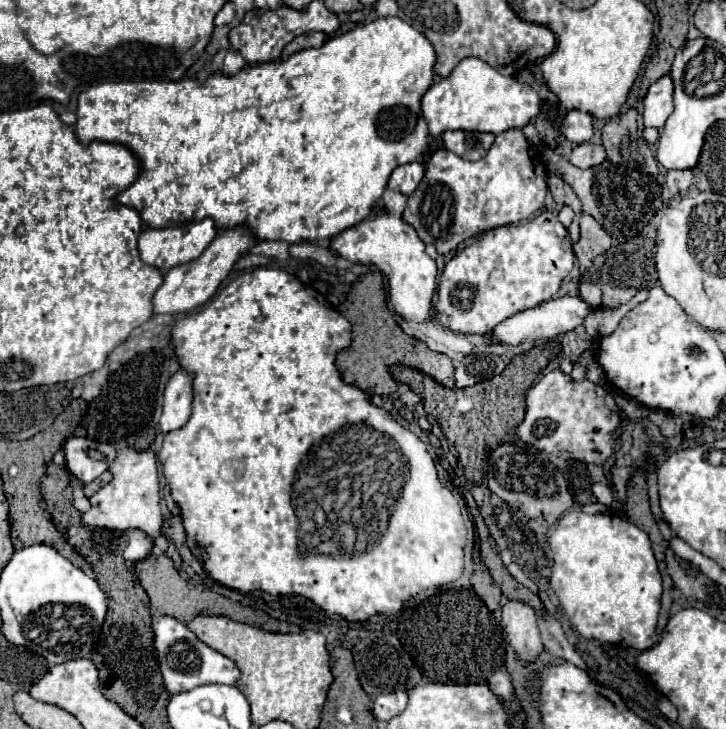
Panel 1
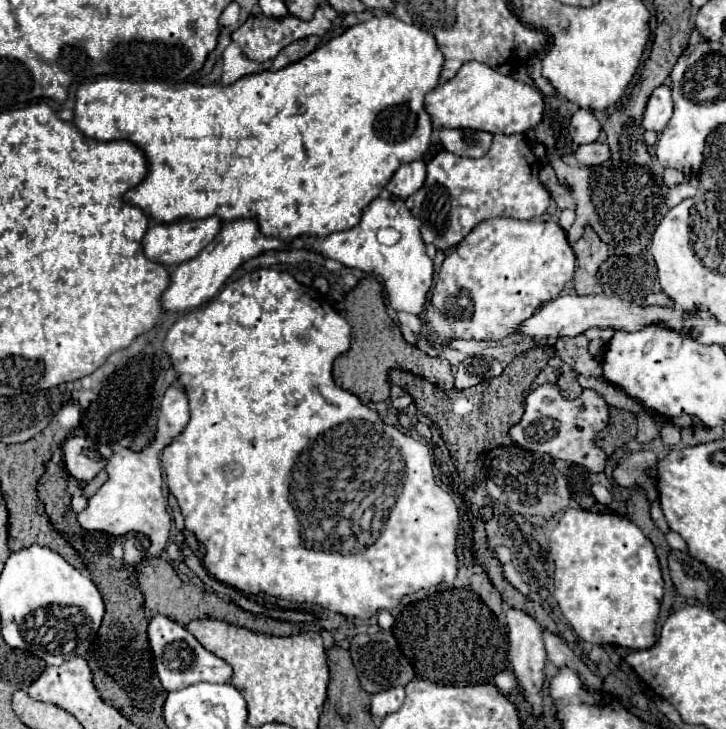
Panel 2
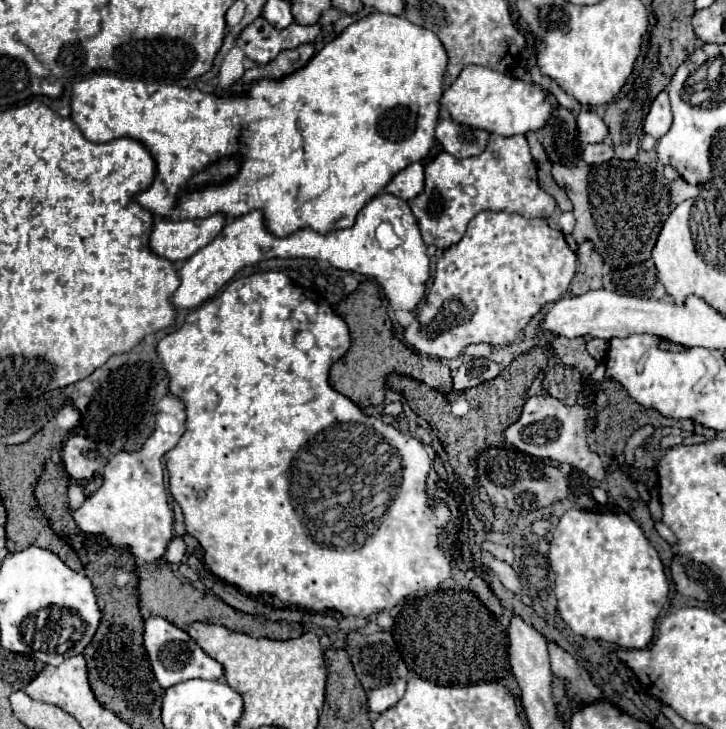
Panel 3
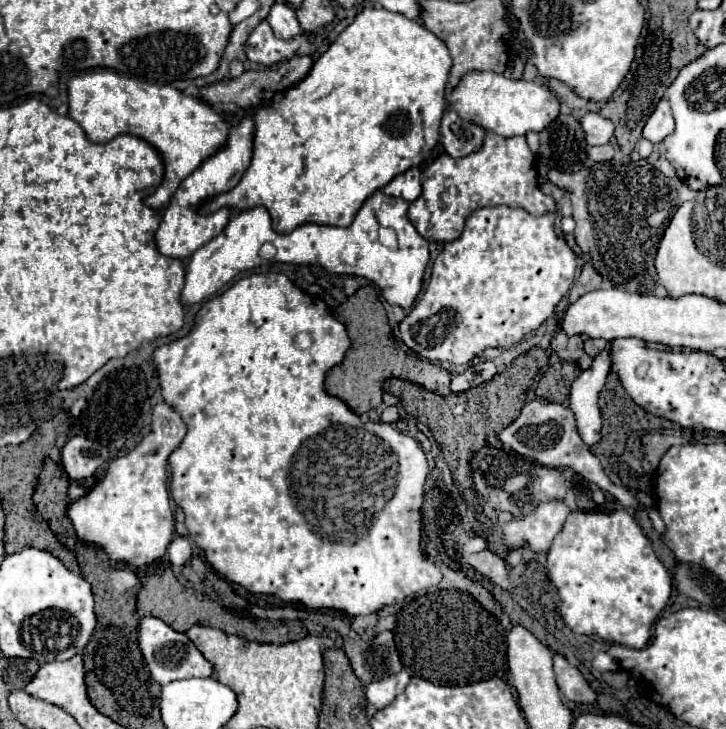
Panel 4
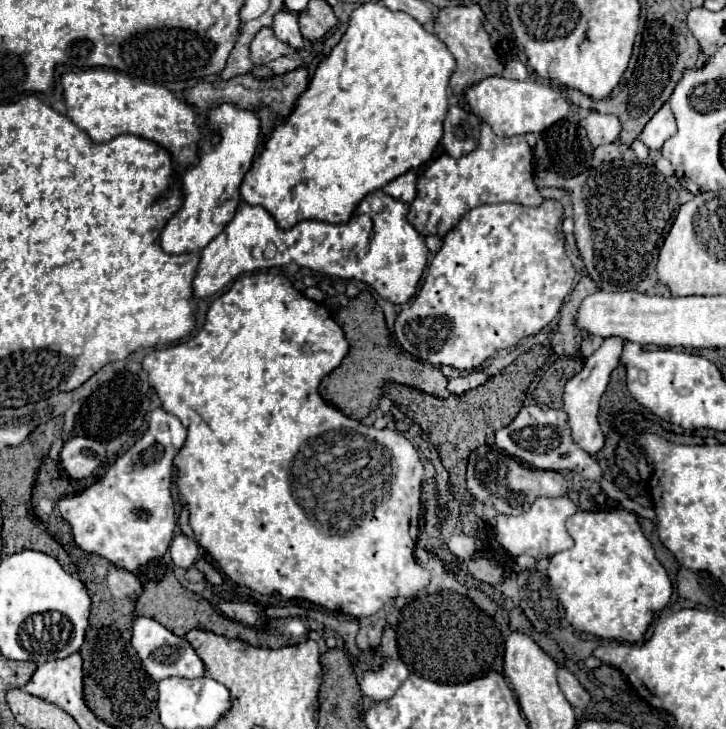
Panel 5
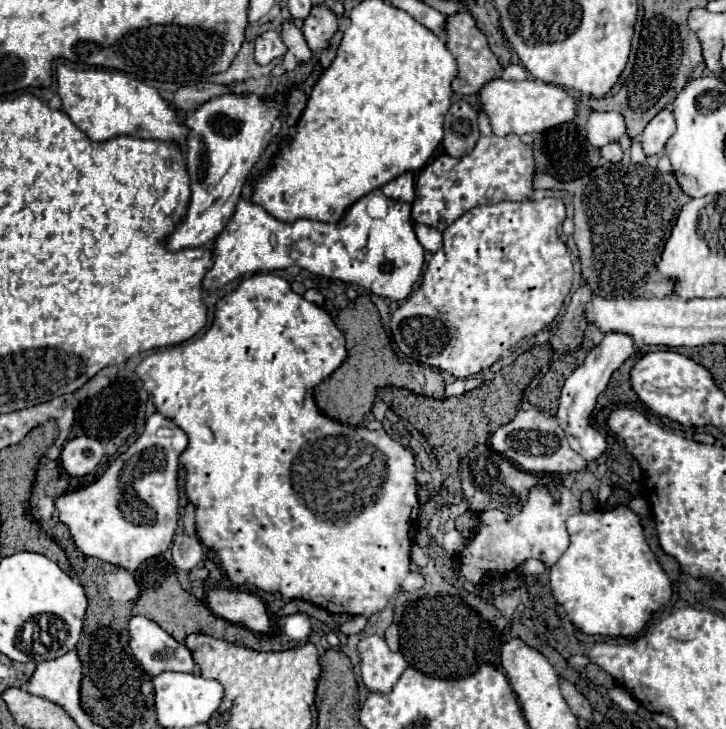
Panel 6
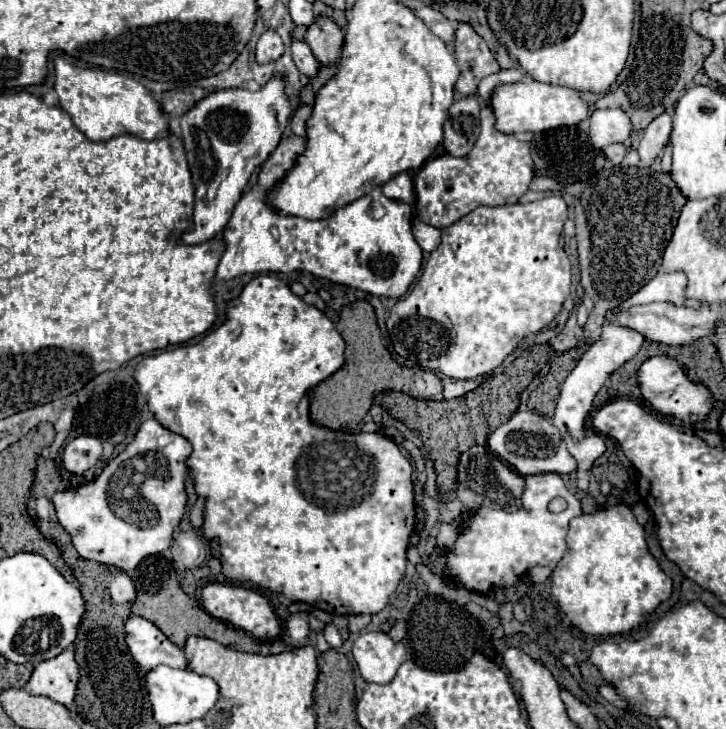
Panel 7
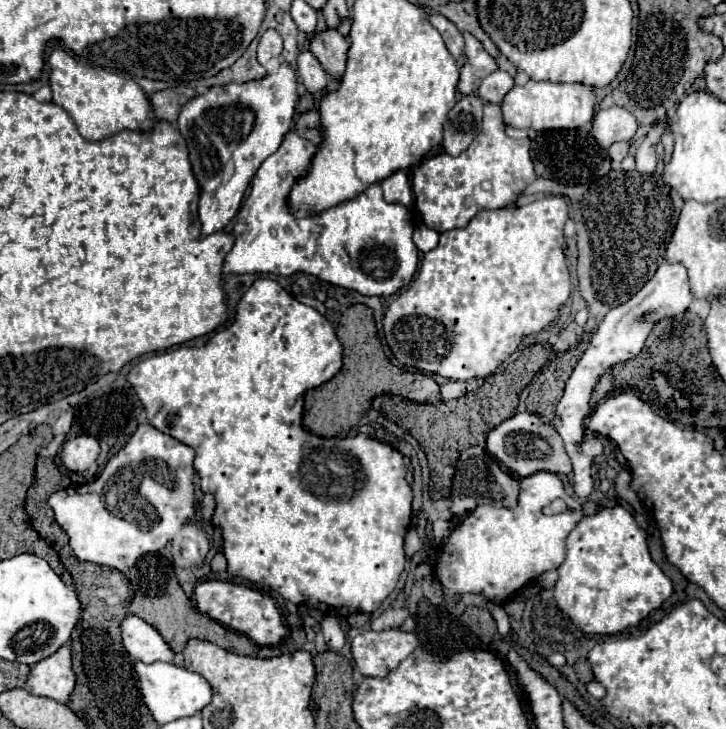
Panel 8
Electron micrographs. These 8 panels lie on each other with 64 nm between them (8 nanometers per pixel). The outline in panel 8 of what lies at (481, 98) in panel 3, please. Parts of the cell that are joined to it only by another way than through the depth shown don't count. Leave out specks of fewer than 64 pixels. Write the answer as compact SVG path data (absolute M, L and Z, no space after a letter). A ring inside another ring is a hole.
M528 80L524 86L514 86L504 102L502 114L504 122L514 128L532 130L574 130L592 122L596 108L596 90L578 82L556 84L556 82L536 82Z

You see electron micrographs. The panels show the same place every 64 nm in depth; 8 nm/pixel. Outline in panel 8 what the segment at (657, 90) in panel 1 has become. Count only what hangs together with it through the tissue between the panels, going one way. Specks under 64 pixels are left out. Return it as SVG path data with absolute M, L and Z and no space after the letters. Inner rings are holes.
M656 124L650 132L648 132L648 136L644 138L644 142L636 148L636 154L634 154L634 158L636 158L636 170L640 172L640 174L654 174L656 172L656 142L660 140L660 134L666 130L666 126L668 124Z

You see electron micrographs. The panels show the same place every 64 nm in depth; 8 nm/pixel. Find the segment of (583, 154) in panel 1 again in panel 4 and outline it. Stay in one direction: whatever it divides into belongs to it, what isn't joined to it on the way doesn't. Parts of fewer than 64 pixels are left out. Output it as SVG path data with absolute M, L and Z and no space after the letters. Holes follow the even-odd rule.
M604 144L604 146L594 146L588 150L588 158L594 160L594 162L606 162L606 160L612 160L616 154L616 148L614 144Z

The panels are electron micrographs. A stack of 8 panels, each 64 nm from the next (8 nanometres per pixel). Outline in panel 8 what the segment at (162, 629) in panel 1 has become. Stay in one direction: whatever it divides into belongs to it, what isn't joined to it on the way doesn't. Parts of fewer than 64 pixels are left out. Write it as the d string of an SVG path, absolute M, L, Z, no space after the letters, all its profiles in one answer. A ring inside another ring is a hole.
M126 616L122 620L122 642L128 654L146 664L150 662L172 662L174 652L162 640L162 636L138 616Z

